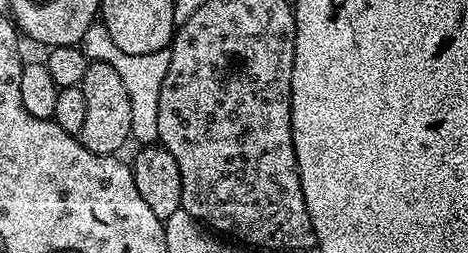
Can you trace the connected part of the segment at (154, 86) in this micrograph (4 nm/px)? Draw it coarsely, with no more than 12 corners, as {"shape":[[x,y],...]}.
{"shape":[[95,24],[84,39],[91,62],[112,64],[132,100],[131,139],[158,142],[160,88],[169,49],[122,52]]}

